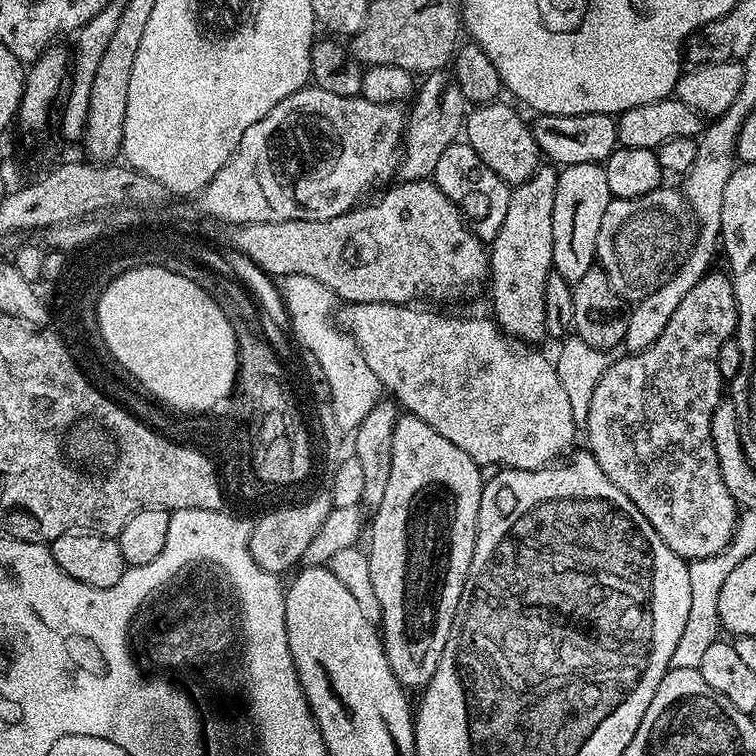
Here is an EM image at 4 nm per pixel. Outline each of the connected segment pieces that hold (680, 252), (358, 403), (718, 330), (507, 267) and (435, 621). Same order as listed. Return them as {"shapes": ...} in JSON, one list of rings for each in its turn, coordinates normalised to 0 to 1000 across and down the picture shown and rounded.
{"shapes":[[[[884,247],[866,249],[860,257],[849,257],[849,262],[812,262],[802,272],[802,283],[796,283],[796,300],[791,303],[788,321],[788,349],[802,362],[807,378],[812,378],[815,388],[828,399],[840,399],[854,389],[865,389],[870,378],[889,369],[921,320],[921,296],[903,253],[894,250],[893,254]]],[[[394,364],[382,365],[374,372],[373,390],[376,405],[381,409],[381,423],[386,429],[386,439],[398,450],[401,459],[421,476],[426,484],[431,505],[435,508],[435,521],[439,524],[442,554],[450,570],[455,574],[470,573],[471,566],[495,542],[495,537],[505,526],[505,515],[495,489],[484,484],[484,474],[479,474],[476,460],[470,447],[454,434],[439,429],[429,418],[413,413],[407,418],[407,386],[427,388],[426,373],[415,368]]],[[[938,358],[937,364],[929,366],[923,376],[907,389],[907,394],[902,394],[897,410],[892,410],[886,426],[881,426],[881,437],[876,437],[876,442],[870,442],[868,452],[854,463],[825,468],[821,476],[811,475],[806,480],[804,488],[792,500],[791,508],[786,513],[786,521],[782,522],[779,553],[775,562],[776,597],[783,599],[791,616],[796,616],[802,632],[807,632],[807,638],[812,638],[812,643],[817,643],[817,648],[823,648],[823,653],[828,653],[828,659],[833,659],[833,664],[839,664],[839,669],[844,669],[844,675],[849,675],[849,680],[854,680],[860,696],[865,696],[865,701],[870,701],[870,712],[876,712],[876,717],[881,717],[881,722],[886,722],[886,728],[892,728],[892,733],[897,733],[907,743],[939,738],[955,729],[971,706],[976,681],[974,660],[968,657],[966,648],[960,648],[960,638],[955,638],[950,601],[944,595],[942,583],[942,549],[955,532],[956,524],[952,522],[956,519],[959,522],[960,519],[958,496],[950,489],[950,463],[962,450],[972,446],[974,427],[976,426],[974,389],[968,382],[967,369],[956,358],[954,358],[955,361],[947,358]]],[[[717,220],[696,241],[681,245],[664,304],[648,320],[649,417],[673,446],[688,452],[709,452],[704,450],[725,444],[722,373],[733,357],[733,251],[738,251],[739,234],[734,221]]],[[[544,548],[525,549],[521,563],[521,590],[516,601],[516,638],[511,643],[511,653],[505,664],[496,672],[489,683],[489,704],[492,698],[492,716],[484,720],[487,742],[489,743],[489,766],[495,769],[495,786],[500,786],[503,802],[501,829],[505,832],[508,848],[508,864],[526,897],[526,902],[536,913],[560,913],[574,897],[579,886],[579,876],[585,870],[585,860],[590,860],[590,844],[595,844],[595,828],[601,823],[601,812],[606,807],[606,796],[614,784],[614,771],[622,754],[622,743],[627,738],[627,722],[630,721],[630,702],[632,701],[632,669],[638,669],[638,648],[642,631],[635,630],[636,615],[628,614],[616,601],[616,595],[606,595],[595,579],[585,579],[574,563],[563,563],[558,553]]]]}

